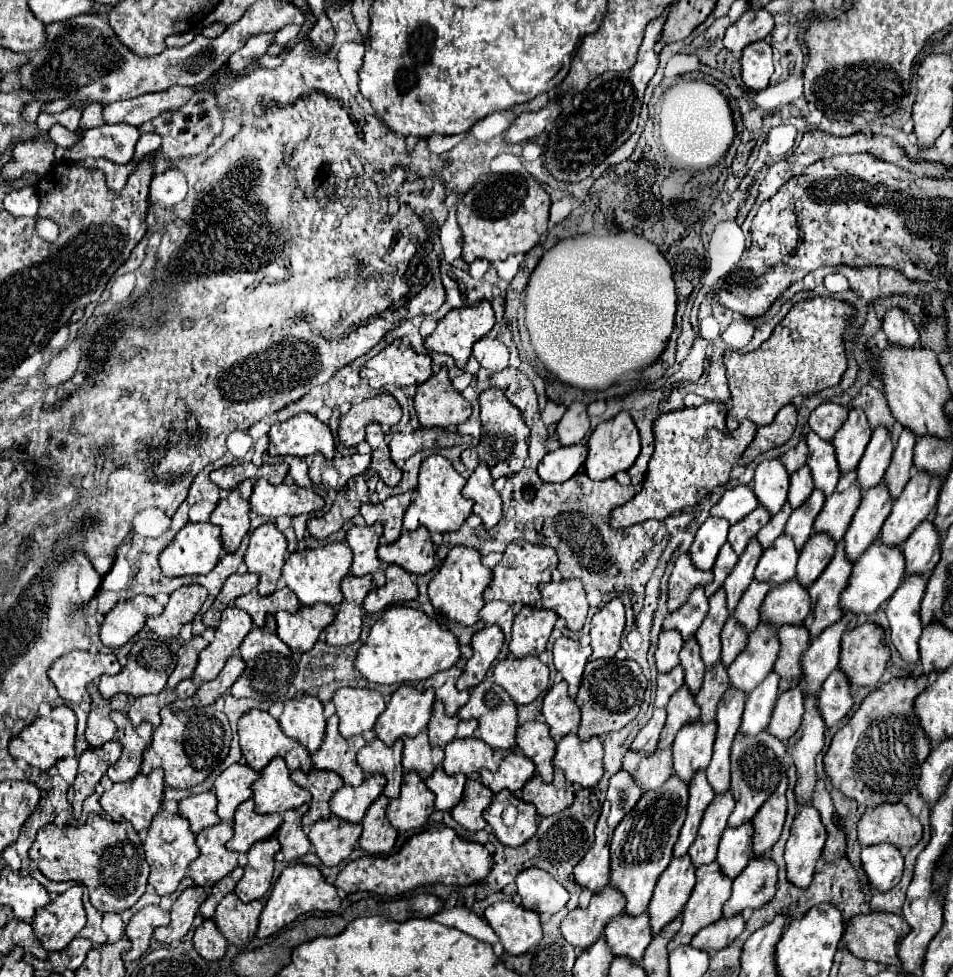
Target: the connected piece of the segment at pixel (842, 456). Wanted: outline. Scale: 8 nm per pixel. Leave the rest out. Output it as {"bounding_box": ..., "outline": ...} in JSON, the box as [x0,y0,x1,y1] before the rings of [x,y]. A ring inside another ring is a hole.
{"bounding_box":[833,408,871,472],"outline":[[[851,408],[847,422],[833,438],[833,446],[837,452],[837,462],[841,472],[851,472],[857,468],[865,446],[871,440],[871,428],[867,424],[863,408]]]}

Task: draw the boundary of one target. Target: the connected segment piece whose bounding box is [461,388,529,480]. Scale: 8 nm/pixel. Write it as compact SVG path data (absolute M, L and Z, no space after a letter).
M489 388L479 396L481 402L481 424L483 424L483 436L481 442L471 448L465 450L461 454L463 464L467 466L469 472L475 470L475 466L479 462L485 462L491 470L491 476L497 480L499 476L511 476L515 472L519 472L525 466L527 460L527 438L529 438L529 428L523 420L523 414L505 398L505 394L497 388Z

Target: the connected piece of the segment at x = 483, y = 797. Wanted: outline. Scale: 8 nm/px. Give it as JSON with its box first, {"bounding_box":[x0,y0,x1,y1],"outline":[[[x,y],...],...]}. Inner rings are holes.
{"bounding_box":[451,780,493,830],"outline":[[[467,780],[461,802],[451,810],[451,816],[467,830],[483,830],[487,826],[481,812],[489,806],[493,792],[479,780]]]}

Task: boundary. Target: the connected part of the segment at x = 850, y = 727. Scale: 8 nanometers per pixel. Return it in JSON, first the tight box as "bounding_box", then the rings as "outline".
{"bounding_box":[823,676,931,808],"outline":[[[927,676],[889,680],[861,702],[851,720],[833,736],[823,758],[825,774],[837,790],[873,808],[883,802],[901,802],[901,796],[917,786],[919,768],[931,752],[931,742],[913,714],[913,702],[925,686]]]}

